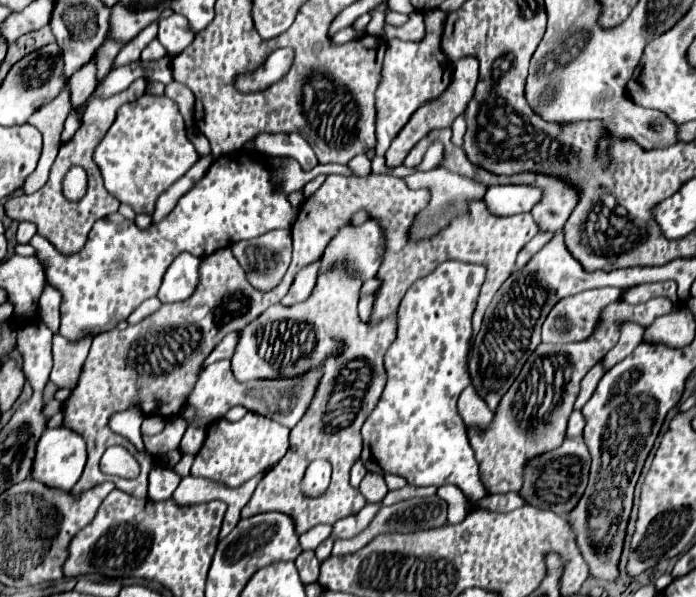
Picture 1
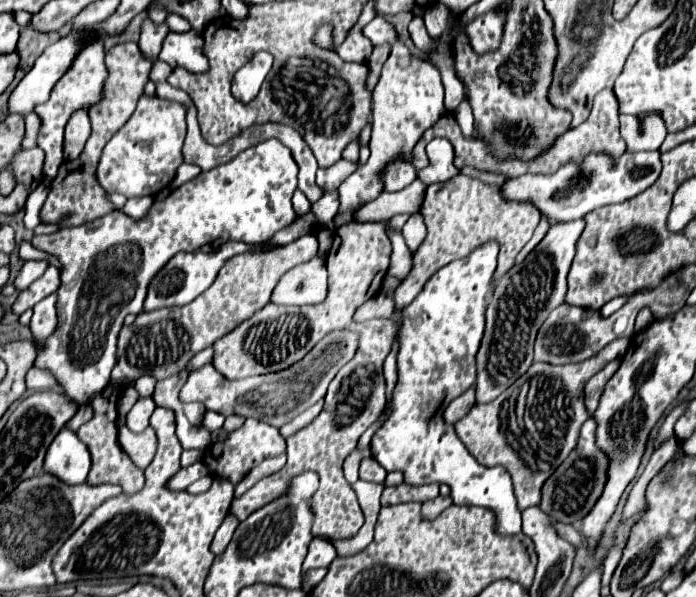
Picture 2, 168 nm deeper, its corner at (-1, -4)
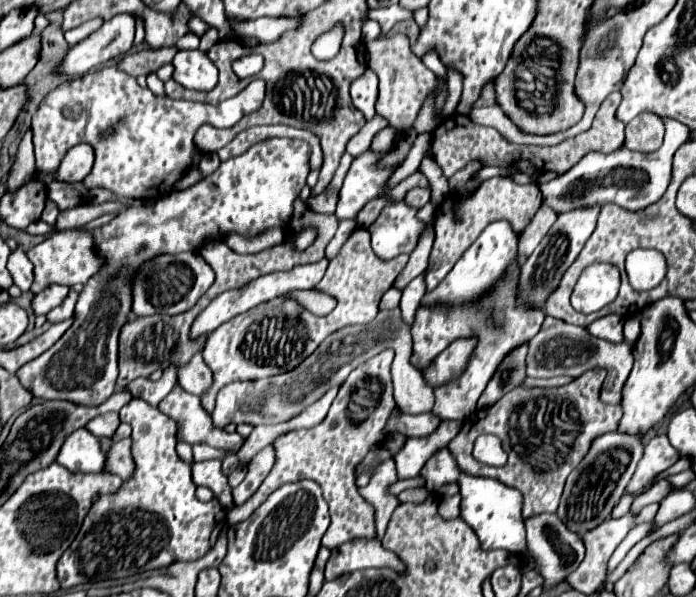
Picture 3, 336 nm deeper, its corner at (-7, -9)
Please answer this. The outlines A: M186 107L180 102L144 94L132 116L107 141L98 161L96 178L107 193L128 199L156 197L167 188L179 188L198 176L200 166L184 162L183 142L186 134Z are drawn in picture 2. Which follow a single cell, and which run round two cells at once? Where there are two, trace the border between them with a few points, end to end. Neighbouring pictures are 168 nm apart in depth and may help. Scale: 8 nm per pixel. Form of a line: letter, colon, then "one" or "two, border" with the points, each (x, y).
A: two, border (183, 161), (177, 168), (170, 182), (170, 187)

